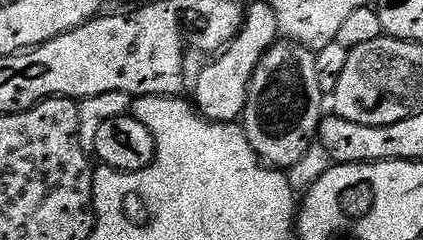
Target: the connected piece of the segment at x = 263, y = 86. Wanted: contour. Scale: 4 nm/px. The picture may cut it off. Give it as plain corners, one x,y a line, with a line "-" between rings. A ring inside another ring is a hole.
283,37
276,41
261,57
253,73
249,85
249,97
241,116
241,126
247,135
249,145
268,167
288,169
287,167
297,166
306,157
311,143
313,147
316,142
319,134
319,121
325,114
323,99
325,99
325,92
320,89
317,81
315,52
295,42
294,39

